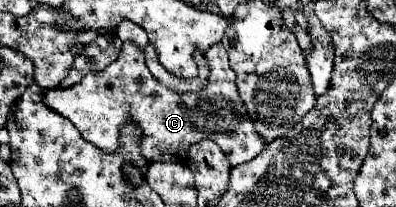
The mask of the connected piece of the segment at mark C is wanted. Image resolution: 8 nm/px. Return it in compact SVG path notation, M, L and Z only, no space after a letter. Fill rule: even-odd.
M124 43L120 57L102 71L88 73L72 87L54 87L42 91L46 107L64 115L80 131L80 135L104 151L116 151L120 127L128 121L140 125L142 153L148 161L186 161L192 143L212 139L228 155L232 165L240 165L256 157L266 143L254 131L244 103L238 97L236 75L228 65L226 49L218 43L206 53L210 67L208 85L198 93L178 95L158 83L146 69L144 51L134 43Z

